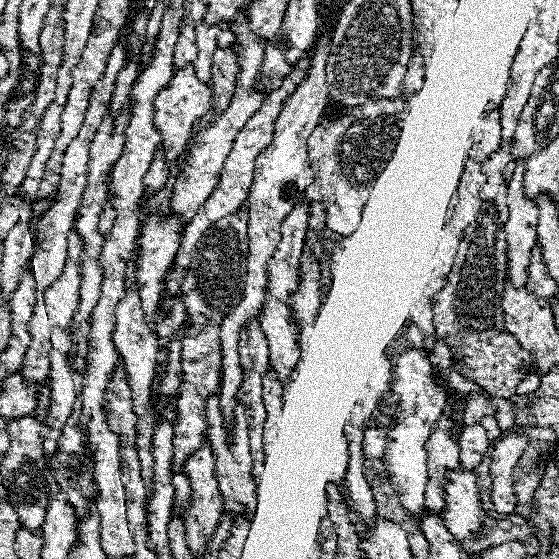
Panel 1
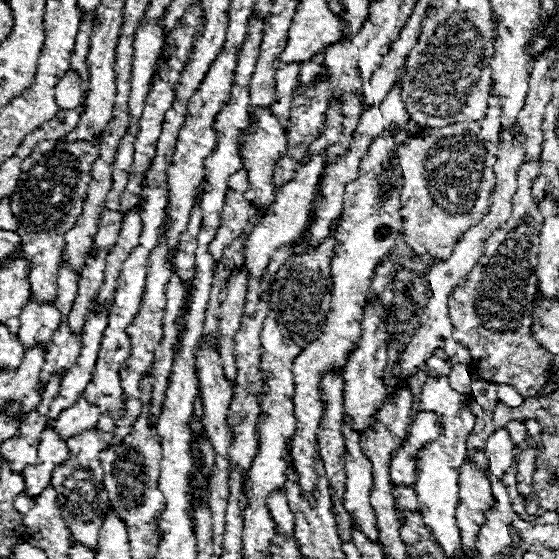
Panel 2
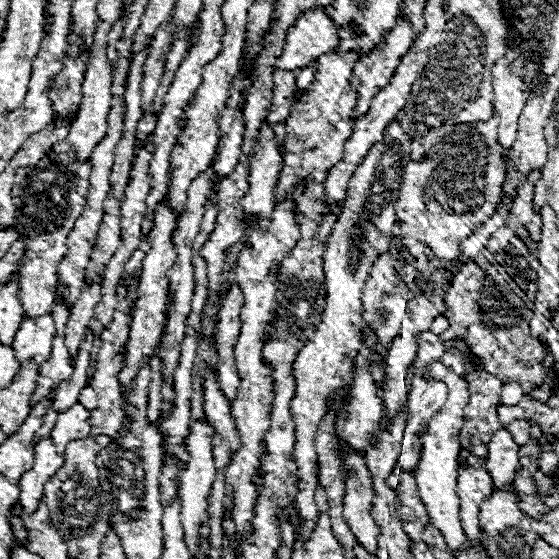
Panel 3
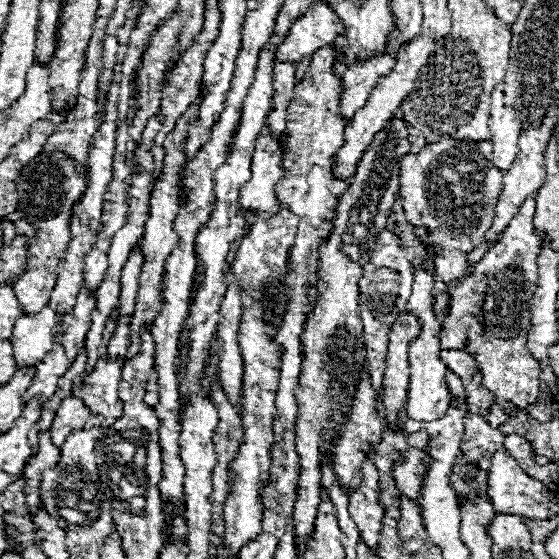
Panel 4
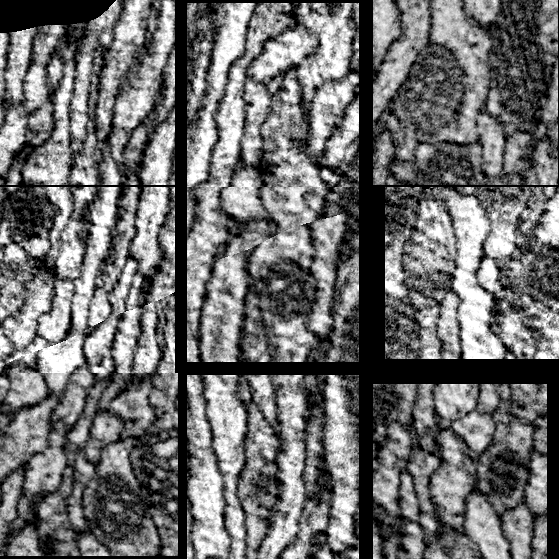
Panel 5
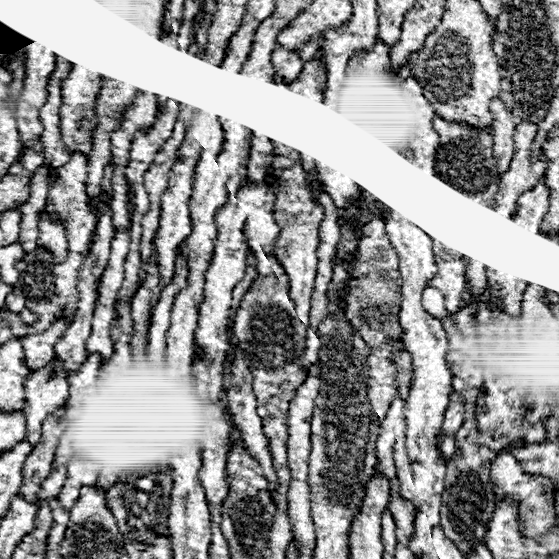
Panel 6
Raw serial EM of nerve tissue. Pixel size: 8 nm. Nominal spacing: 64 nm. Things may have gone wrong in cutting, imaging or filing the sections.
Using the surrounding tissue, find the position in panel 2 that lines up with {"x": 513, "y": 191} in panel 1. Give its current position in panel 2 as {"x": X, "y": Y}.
{"x": 548, "y": 195}

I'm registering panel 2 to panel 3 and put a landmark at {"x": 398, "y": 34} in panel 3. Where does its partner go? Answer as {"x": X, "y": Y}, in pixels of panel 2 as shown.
{"x": 395, "y": 10}

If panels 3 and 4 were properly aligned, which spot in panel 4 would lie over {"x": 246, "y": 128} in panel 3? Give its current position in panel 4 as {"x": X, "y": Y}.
{"x": 246, "y": 114}

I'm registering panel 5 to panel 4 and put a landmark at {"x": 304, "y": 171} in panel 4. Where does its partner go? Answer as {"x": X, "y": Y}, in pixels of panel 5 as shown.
{"x": 283, "y": 182}

